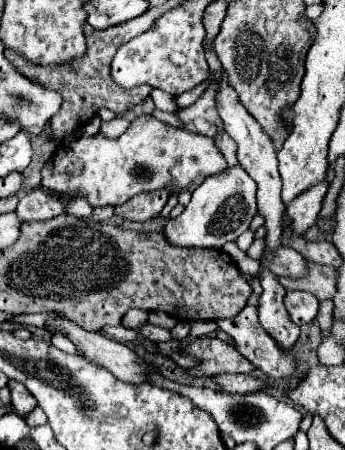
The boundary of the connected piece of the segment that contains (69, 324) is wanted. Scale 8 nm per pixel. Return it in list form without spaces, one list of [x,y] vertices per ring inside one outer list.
[[[55,313],[55,317],[45,323],[45,329],[49,333],[61,333],[61,335],[69,337],[77,347],[83,349],[85,359],[89,359],[101,367],[107,367],[121,381],[137,383],[137,385],[145,381],[143,363],[139,361],[135,351],[129,349],[127,345],[107,339],[103,333],[85,331],[83,327],[79,327],[77,323],[73,323],[71,319],[67,319],[61,313]]]

